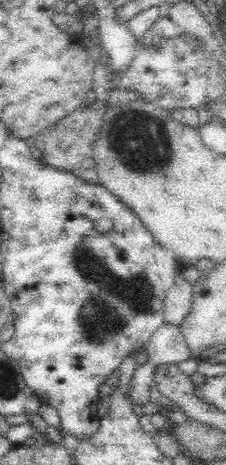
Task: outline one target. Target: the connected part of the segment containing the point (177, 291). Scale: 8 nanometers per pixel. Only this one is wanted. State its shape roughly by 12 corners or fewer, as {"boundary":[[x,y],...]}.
{"boundary":[[178,272],[163,303],[164,321],[180,325],[193,304],[193,284]]}

